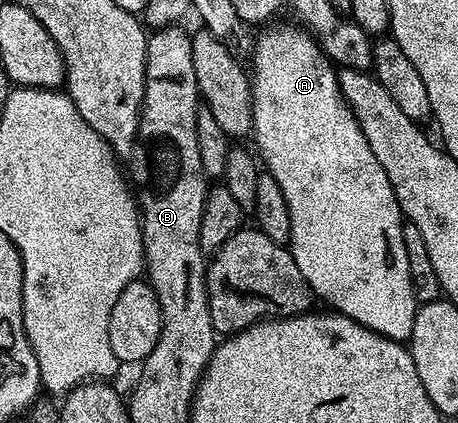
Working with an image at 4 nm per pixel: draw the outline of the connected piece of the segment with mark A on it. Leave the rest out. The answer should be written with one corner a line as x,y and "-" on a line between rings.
273,27
258,37
257,48
253,51
253,71
251,70
251,96
253,98
251,135
252,138
257,138
257,147
261,150
259,159
264,170
275,176
279,189
287,201
287,209
291,217
288,246
293,252
295,265
299,265
299,273
303,273
303,277
309,283
310,291
314,296
321,298
322,295
329,302
326,304
332,310
345,315
348,319
354,319
356,323
364,323
367,329
385,335
389,339
407,341
411,337
411,329
419,304
411,285
407,249
403,245
401,208
397,206
397,198
393,192
391,181
387,181
387,173
383,173
383,165
379,165
379,161
375,161
375,153
371,153
371,145
367,145
367,137
363,137
357,118
354,117
352,109
341,95
341,87
337,84
338,72
335,70
334,64
322,50
316,38
308,30
305,31
300,31
297,27

